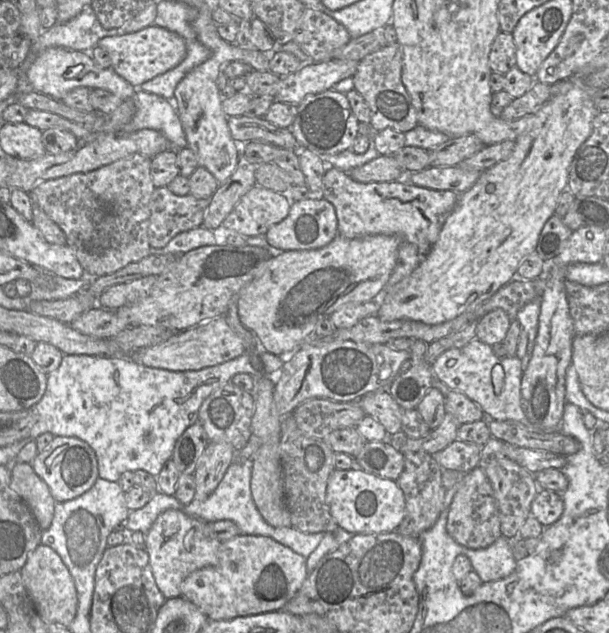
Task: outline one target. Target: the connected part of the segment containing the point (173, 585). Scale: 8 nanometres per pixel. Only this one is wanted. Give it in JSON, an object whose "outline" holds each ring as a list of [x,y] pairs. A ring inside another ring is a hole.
{"outline":[[[166,510],[145,534],[145,550],[149,555],[153,576],[166,599],[182,596],[181,583],[192,572],[217,565],[221,542],[209,536],[208,523],[180,510]]]}

